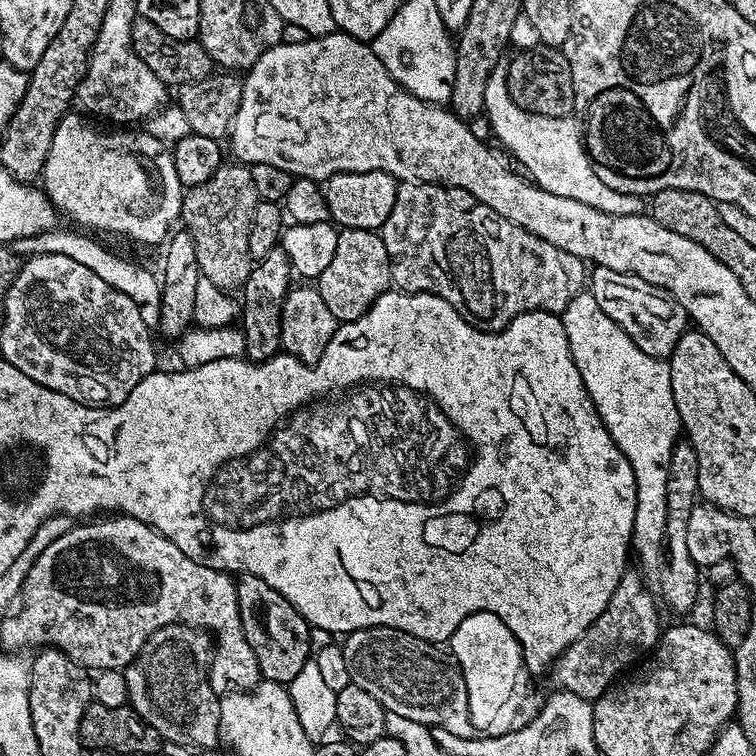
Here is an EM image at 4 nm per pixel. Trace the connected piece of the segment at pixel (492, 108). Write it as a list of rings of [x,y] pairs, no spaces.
[[[496,67],[489,76],[483,115],[487,117],[491,135],[500,139],[503,147],[507,150],[509,148],[516,155],[515,163],[542,190],[550,190],[550,194],[562,194],[562,198],[593,204],[598,210],[612,216],[635,216],[641,211],[641,197],[610,190],[610,186],[606,186],[606,182],[594,174],[594,166],[584,147],[581,125],[577,121],[575,124],[571,115],[539,116],[522,110],[522,106],[510,98],[507,67]]]

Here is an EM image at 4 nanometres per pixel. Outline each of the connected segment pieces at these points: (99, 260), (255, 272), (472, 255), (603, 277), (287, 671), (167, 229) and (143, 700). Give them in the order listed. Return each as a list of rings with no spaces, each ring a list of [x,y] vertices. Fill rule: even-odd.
[[[55,228],[50,231],[42,231],[40,234],[28,236],[26,240],[17,241],[17,249],[19,253],[24,256],[42,254],[65,254],[66,257],[74,259],[74,262],[79,262],[87,269],[93,270],[98,278],[106,282],[107,285],[114,286],[119,292],[130,297],[139,308],[139,313],[142,320],[148,327],[154,328],[160,322],[160,306],[161,306],[161,281],[159,277],[154,275],[146,268],[138,266],[134,262],[130,262],[110,249],[102,246],[96,242],[93,235],[75,230],[62,230],[62,228]]]
[[[277,246],[264,257],[253,263],[250,274],[242,289],[242,299],[239,301],[240,314],[238,327],[244,334],[244,356],[254,361],[268,360],[281,351],[282,314],[280,306],[284,303],[290,291],[293,266],[286,250]],[[289,283],[289,284],[288,284]]]
[[[405,180],[398,183],[397,198],[394,201],[393,210],[390,216],[378,229],[382,242],[386,246],[386,254],[390,258],[390,270],[392,271],[393,285],[401,292],[433,292],[435,296],[441,296],[463,320],[467,320],[476,328],[483,328],[485,332],[498,332],[505,328],[515,316],[521,316],[524,312],[555,312],[563,314],[566,306],[581,292],[586,284],[586,264],[585,261],[578,259],[574,254],[566,254],[566,250],[558,250],[558,246],[550,246],[538,234],[530,234],[522,226],[510,222],[510,218],[502,218],[494,210],[490,210],[484,204],[475,204],[470,210],[457,210],[456,207],[450,206],[448,189],[439,184],[423,184],[421,180]]]
[[[593,267],[590,272],[590,291],[594,302],[598,302],[604,313],[614,318],[614,322],[618,322],[622,330],[626,330],[638,350],[651,356],[671,357],[678,338],[682,338],[682,334],[689,327],[686,310],[676,299],[669,296],[663,288],[629,272]]]
[[[242,572],[235,577],[235,581],[242,630],[246,634],[246,642],[250,642],[250,650],[254,650],[254,658],[258,658],[261,677],[286,686],[309,663],[314,648],[308,637],[310,625],[274,586],[268,586],[262,578]]]
[[[69,111],[58,122],[49,156],[44,162],[42,187],[47,192],[48,199],[63,215],[65,212],[70,219],[77,220],[81,229],[105,228],[108,232],[129,236],[140,244],[163,245],[166,237],[173,231],[172,223],[180,220],[180,207],[186,191],[179,182],[173,153],[168,150],[160,152],[166,148],[165,141],[154,138],[146,130],[132,132],[136,130],[129,130],[124,126],[99,128],[98,125],[91,124],[96,122],[87,115],[75,111]]]
[[[167,624],[148,639],[142,650],[123,669],[128,691],[128,704],[165,741],[189,744],[194,748],[216,748],[221,743],[220,696],[212,689],[210,665],[213,663],[214,640],[203,628],[195,624]]]

